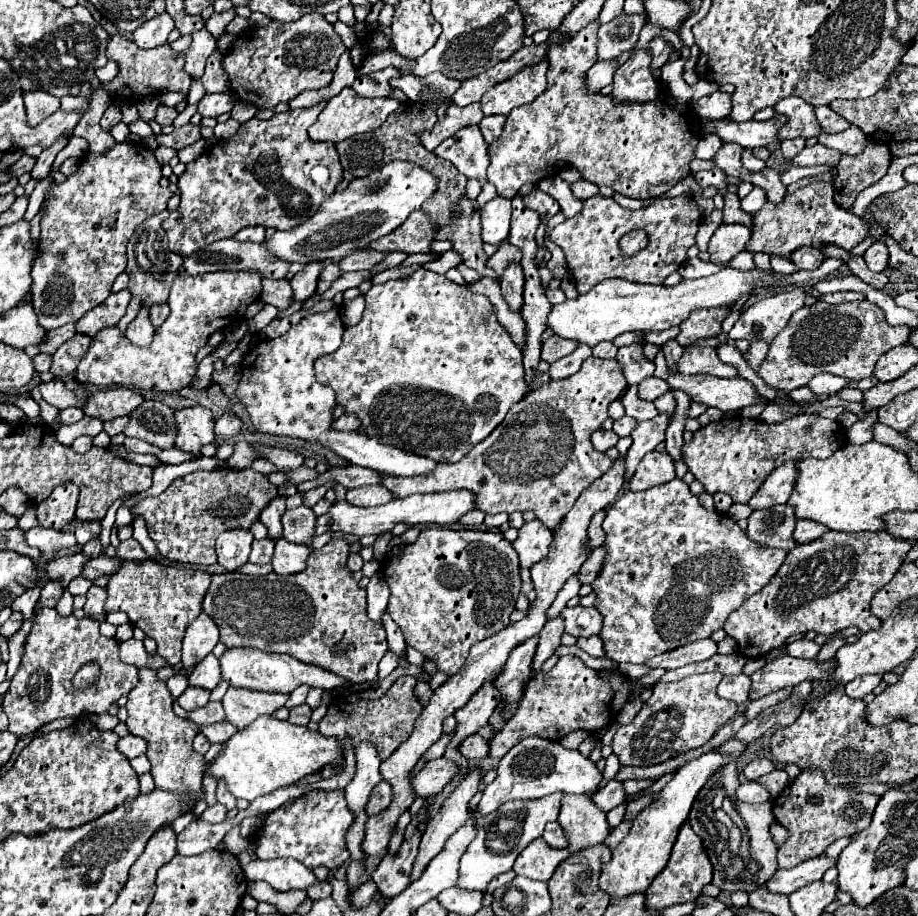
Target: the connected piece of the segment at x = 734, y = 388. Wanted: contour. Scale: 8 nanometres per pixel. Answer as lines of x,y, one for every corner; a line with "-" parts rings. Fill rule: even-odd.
660,348
660,352
658,352
658,356
654,358
654,364
656,364
656,372
654,372
654,376
658,376
658,378
664,378
668,384
670,384
670,388
678,388
678,390
684,390
686,394
690,394
690,398
694,400
694,402
702,402
702,404
706,404
706,406
716,406
716,408
720,408
720,410
724,410
724,412
732,412
732,410
740,410
740,408
744,408
744,406
754,406
754,404
764,404
764,402
768,402
768,400
764,400
764,396
760,396
760,392
754,388
754,384
752,382
748,382
746,378
742,378
742,376
736,376
736,378
719,378
709,375
682,375
672,376
672,374
668,374
668,366
666,366
666,362
664,362
664,352
662,352
662,348

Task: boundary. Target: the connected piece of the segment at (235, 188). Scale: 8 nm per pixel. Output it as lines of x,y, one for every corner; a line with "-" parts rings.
321,102
308,110
288,110
284,114
274,114
270,120
252,118
240,126
240,130
228,140
212,142
204,154
186,166
186,172
178,178
180,188
180,208
164,220
164,230
168,236
168,248
180,256
190,256
216,240
234,236
244,226
264,226
274,230
292,230
306,218
318,212
322,202
330,198
342,180
342,164
336,146
330,142
310,142
308,128
316,121
320,110
327,102

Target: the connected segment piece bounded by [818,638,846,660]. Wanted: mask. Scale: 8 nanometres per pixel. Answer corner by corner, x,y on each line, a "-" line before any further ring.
836,638
836,640
830,640
828,644
824,644
822,646
822,650
818,652
818,660
826,660
826,658
834,658
834,654
836,654
836,650
844,644
846,640
844,638

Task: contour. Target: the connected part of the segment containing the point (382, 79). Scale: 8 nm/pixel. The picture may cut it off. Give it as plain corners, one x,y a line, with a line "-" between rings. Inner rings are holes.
386,68
386,70
380,70
378,74
368,74
368,76
358,76
356,82
354,82
354,90
362,96
362,94
368,94
368,96
392,96
392,92
396,88
390,86
390,80
392,78
400,78
402,72
398,68

